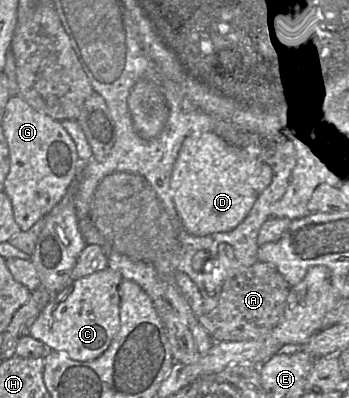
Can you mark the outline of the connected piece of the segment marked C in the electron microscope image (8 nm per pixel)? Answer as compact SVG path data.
M106 267L73 281L56 294L31 321L29 335L45 344L48 351L64 351L75 361L87 362L100 357L120 328L118 285L123 276Z

